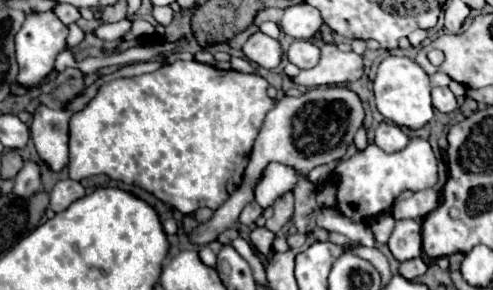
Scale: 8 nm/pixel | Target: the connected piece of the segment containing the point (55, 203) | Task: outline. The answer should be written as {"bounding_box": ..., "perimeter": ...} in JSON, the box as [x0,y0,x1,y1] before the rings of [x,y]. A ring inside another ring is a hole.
{"bounding_box":[50,178,86,212],"perimeter":[[[64,178],[64,180],[60,180],[60,182],[52,188],[52,192],[50,192],[50,208],[52,208],[54,212],[62,212],[62,210],[66,210],[72,202],[80,200],[84,194],[86,194],[86,190],[84,190],[84,186],[82,186],[80,182],[70,180],[70,178]]]}

